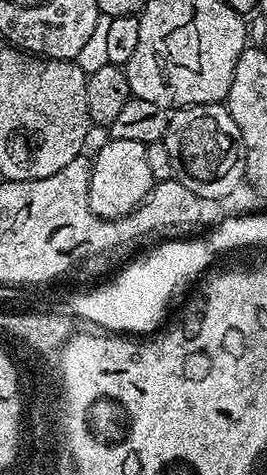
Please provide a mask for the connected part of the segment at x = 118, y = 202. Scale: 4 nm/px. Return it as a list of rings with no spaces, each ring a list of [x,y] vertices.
[[[109,138],[107,142],[97,149],[96,159],[91,160],[90,207],[100,219],[121,219],[123,215],[129,215],[152,192],[154,180],[150,173],[150,164],[146,162],[145,144],[114,138]]]

